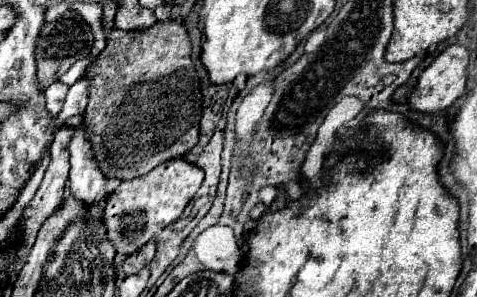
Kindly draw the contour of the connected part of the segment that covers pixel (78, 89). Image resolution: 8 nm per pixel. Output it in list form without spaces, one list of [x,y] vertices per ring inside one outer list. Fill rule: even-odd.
[[[86,74],[74,86],[70,86],[64,108],[62,108],[62,114],[56,116],[56,122],[60,126],[66,122],[66,118],[70,118],[74,114],[84,114],[86,104],[88,104],[88,88],[90,88],[90,82],[86,80]]]

